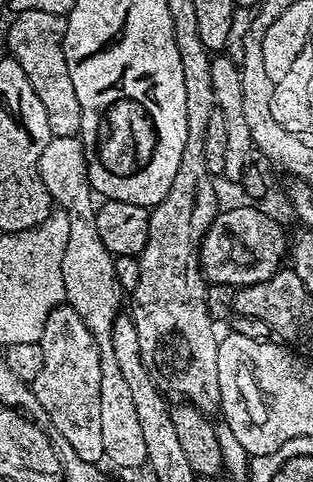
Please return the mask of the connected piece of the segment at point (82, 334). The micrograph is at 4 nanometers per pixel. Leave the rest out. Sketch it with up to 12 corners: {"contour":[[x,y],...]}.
{"contour":[[66,303],[40,339],[31,382],[52,432],[104,458],[100,355]]}

